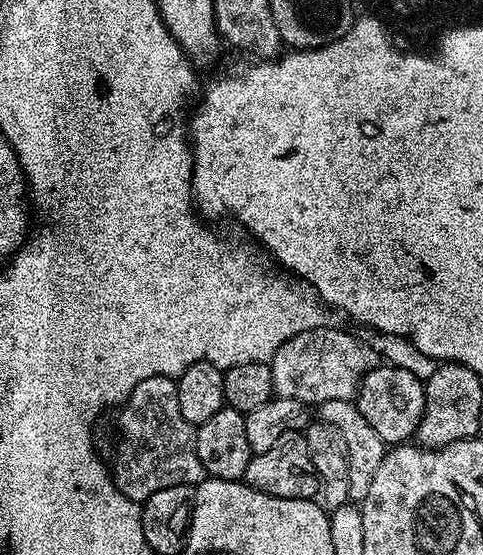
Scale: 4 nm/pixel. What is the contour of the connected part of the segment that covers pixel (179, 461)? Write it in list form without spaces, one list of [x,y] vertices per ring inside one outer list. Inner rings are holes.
[[[169,375],[149,377],[133,389],[133,393],[118,408],[119,440],[115,443],[115,456],[109,459],[109,470],[113,482],[125,497],[142,501],[161,489],[169,489],[173,485],[186,487],[203,482],[205,472],[197,457],[195,444],[196,428],[185,417],[181,417],[181,405],[177,405],[176,380]]]

